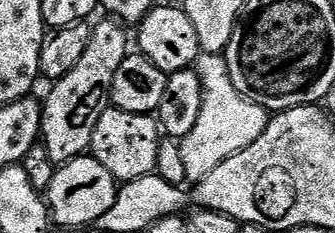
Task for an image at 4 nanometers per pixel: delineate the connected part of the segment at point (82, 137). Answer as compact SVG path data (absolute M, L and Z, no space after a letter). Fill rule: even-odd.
M113 17L105 18L93 24L90 43L87 44L85 54L82 55L82 59L78 61L77 66L74 67L73 71L70 71L70 74L50 87L52 89L42 103L41 140L47 149L47 154L50 155L51 161L58 167L74 160L76 157L83 156L91 148L98 119L111 106L114 74L130 52L125 24Z

